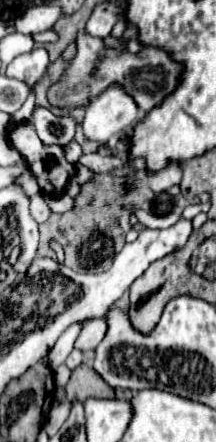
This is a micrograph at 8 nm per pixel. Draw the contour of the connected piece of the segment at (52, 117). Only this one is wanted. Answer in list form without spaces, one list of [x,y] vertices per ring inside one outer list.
[[[37,108],[33,110],[29,124],[35,128],[37,136],[41,138],[41,144],[65,146],[73,140],[75,124],[81,122],[83,114],[85,110],[67,110],[67,114],[55,114],[47,108]]]

